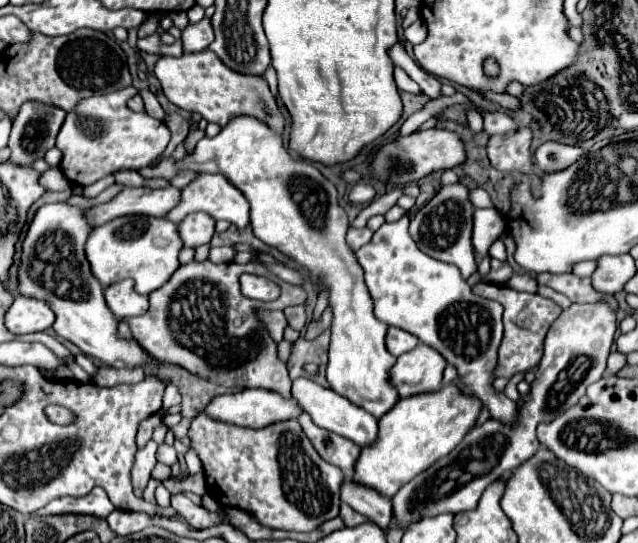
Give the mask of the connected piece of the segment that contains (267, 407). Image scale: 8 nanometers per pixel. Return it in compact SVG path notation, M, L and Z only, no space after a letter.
M244 389L238 393L226 393L226 395L216 395L204 409L204 415L208 415L214 421L222 421L222 423L234 423L240 427L264 427L264 425L272 425L276 421L286 421L292 417L298 417L302 413L302 409L298 407L296 399L284 399L282 395L268 391L268 389Z

